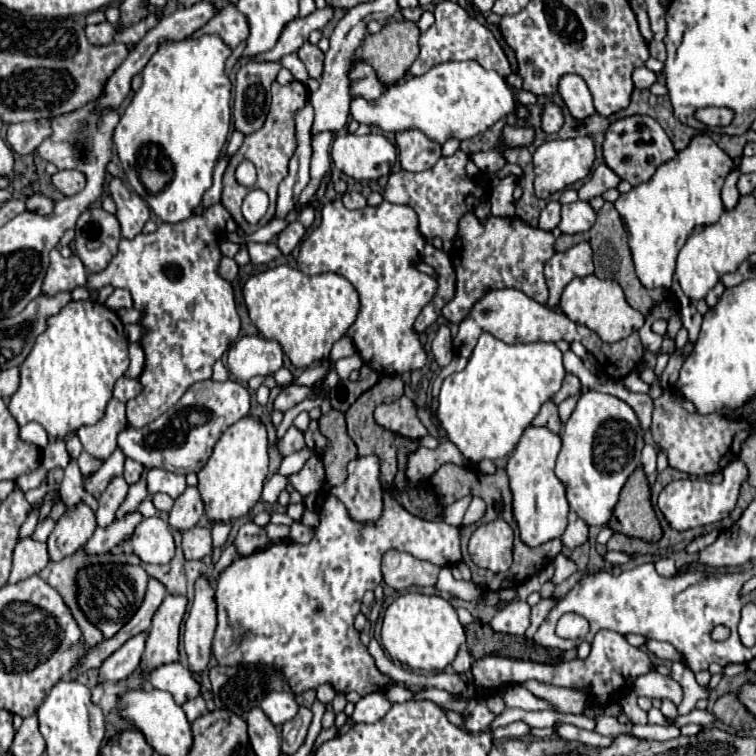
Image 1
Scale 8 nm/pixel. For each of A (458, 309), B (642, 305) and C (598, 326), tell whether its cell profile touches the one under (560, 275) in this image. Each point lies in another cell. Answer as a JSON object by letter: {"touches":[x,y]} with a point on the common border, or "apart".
{"A":{"touches":[545,279]},"B":{"touches":[591,251]},"C":{"touches":[568,283]}}

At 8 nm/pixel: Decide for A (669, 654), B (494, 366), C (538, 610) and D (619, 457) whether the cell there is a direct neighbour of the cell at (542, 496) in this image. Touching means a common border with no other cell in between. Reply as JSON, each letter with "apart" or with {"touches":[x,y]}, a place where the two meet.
{"A":"apart","B":{"touches":[518,441]},"C":"apart","D":{"touches":[558,476]}}

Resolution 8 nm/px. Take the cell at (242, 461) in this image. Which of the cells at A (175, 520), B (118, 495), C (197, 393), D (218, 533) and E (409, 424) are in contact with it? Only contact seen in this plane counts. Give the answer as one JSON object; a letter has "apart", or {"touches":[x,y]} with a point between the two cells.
{"A":{"touches":[202,500]},"B":"apart","C":{"touches":[218,439]},"D":{"touches":[221,520]},"E":"apart"}

